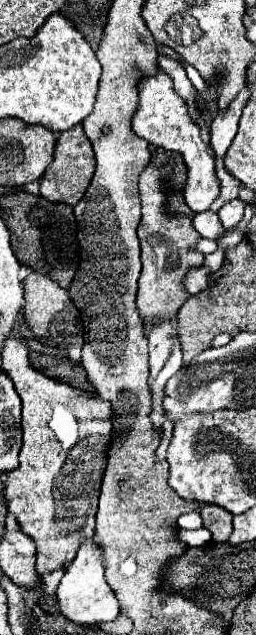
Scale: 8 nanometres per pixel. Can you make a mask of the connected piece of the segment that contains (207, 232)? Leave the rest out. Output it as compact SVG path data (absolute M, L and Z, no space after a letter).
M214 212L196 214L192 222L194 222L194 228L200 232L200 236L208 238L208 240L216 240L224 232L224 226L222 226L218 214L214 214Z

